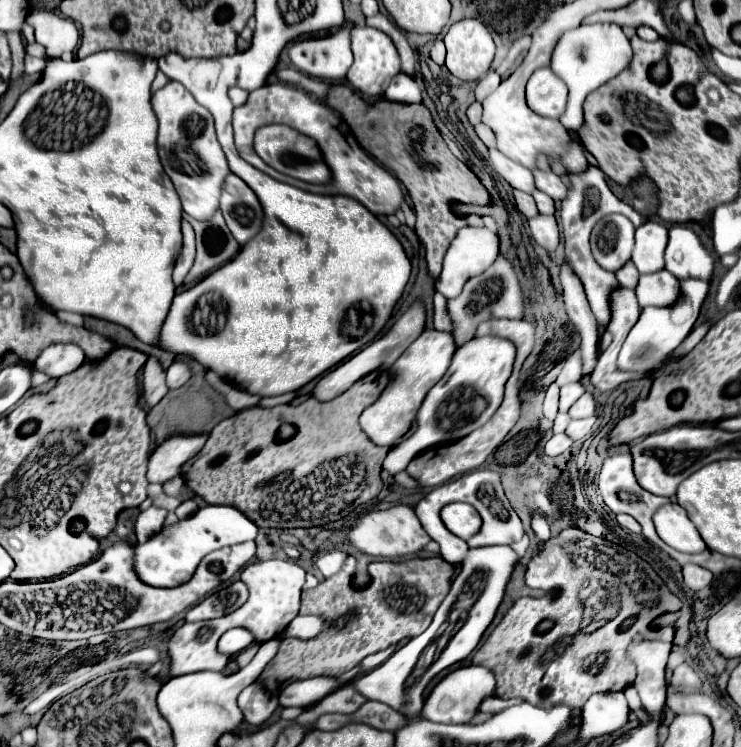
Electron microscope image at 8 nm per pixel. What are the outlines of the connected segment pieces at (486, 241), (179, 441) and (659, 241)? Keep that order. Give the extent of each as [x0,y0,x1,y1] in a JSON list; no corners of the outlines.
[[435,227,500,299],[148,433,208,483],[632,221,668,273]]

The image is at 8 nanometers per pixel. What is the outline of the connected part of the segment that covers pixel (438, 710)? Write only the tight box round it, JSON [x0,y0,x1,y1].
[418,665,496,723]

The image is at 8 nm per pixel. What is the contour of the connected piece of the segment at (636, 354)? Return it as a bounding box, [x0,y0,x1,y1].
[618,279,706,371]

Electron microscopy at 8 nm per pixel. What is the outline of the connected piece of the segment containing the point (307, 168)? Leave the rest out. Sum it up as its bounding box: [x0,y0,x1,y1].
[254,125,332,183]

